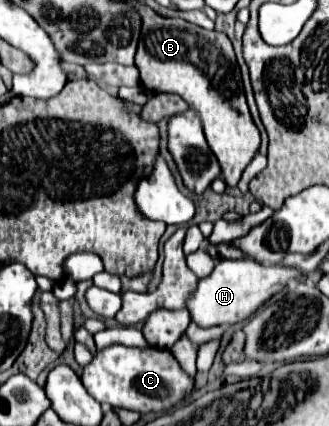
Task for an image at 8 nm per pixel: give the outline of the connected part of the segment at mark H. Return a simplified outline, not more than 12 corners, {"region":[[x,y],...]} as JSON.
{"region":[[219,259],[187,299],[201,327],[235,325],[303,273]]}

